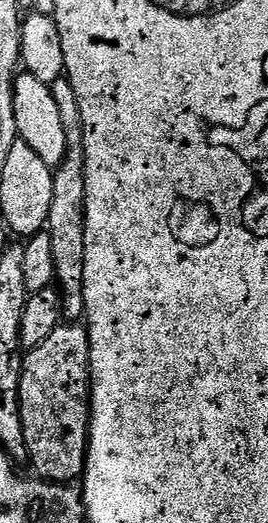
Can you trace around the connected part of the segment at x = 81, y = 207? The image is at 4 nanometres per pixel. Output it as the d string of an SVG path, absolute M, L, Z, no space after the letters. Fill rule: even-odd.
M67 79L52 82L53 98L59 106L59 119L63 119L63 131L67 135L67 151L63 163L53 169L53 195L47 232L51 235L51 251L55 254L55 281L61 295L61 311L64 320L77 323L84 318L83 263L85 262L85 148L83 147L83 123L75 91Z

